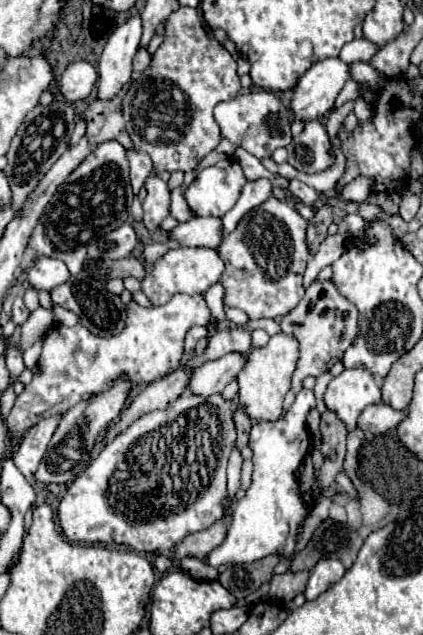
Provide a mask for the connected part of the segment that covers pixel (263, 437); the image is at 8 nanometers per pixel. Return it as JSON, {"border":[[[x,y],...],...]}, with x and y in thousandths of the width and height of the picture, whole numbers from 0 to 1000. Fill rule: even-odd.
{"border":[[[712,613],[697,625],[697,635],[683,641],[678,654],[664,663],[612,663],[598,669],[589,682],[589,704],[598,707],[598,761],[584,770],[579,786],[556,789],[551,824],[522,861],[494,871],[494,890],[518,893],[551,887],[598,887],[631,874],[683,877],[697,871],[702,836],[721,827],[721,817],[735,805],[707,776],[700,746],[709,729],[733,710],[735,687],[721,672],[721,657],[740,638],[740,616]]]}

